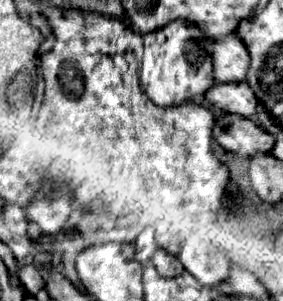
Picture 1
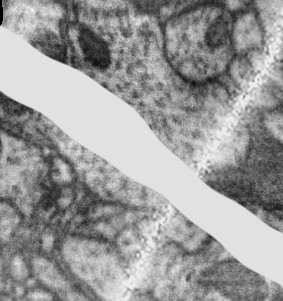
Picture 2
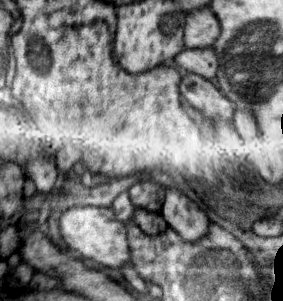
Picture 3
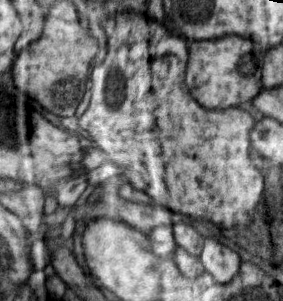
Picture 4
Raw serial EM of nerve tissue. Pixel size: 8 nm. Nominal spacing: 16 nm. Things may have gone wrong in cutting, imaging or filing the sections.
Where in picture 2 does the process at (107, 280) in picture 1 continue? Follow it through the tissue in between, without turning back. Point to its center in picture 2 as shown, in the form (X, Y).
(97, 263)

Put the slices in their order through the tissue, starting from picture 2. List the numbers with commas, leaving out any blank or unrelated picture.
2, 4, 3, 1

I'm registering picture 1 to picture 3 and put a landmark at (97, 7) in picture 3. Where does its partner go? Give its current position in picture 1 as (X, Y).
(128, 37)

